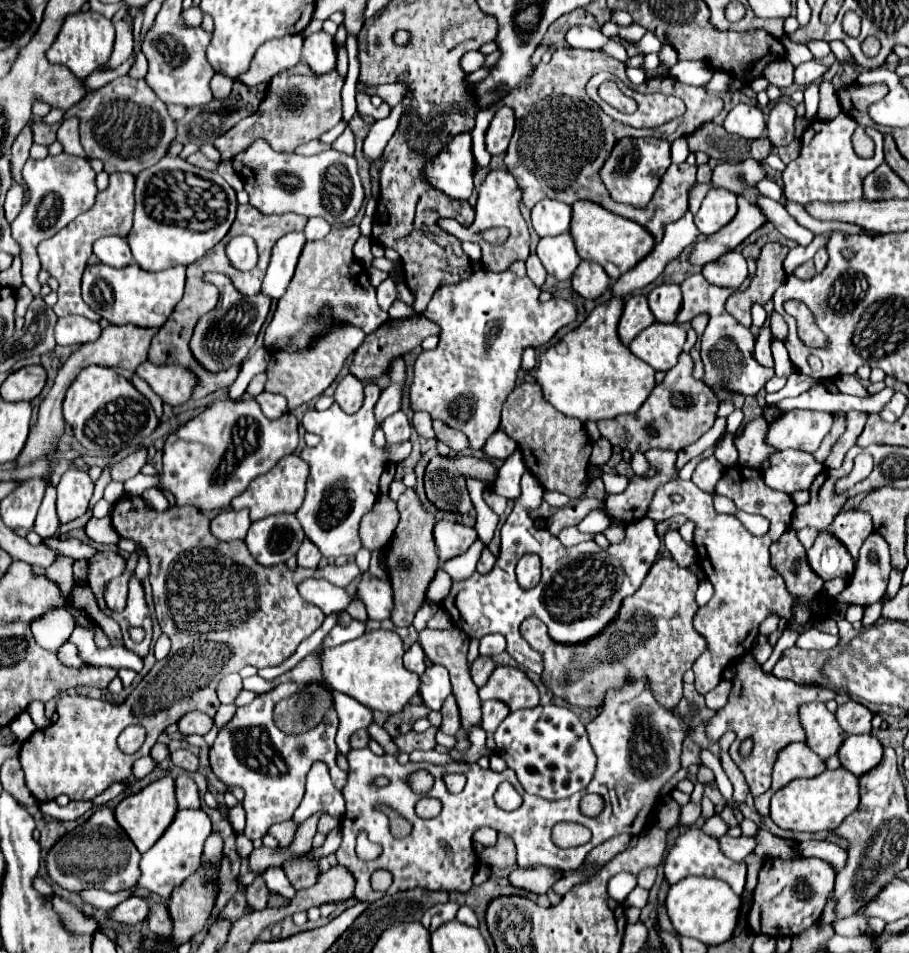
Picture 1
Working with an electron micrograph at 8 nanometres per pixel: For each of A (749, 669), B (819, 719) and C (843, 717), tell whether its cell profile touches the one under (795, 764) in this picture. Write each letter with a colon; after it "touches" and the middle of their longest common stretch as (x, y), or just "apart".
A: touches (774, 764)
B: touches (814, 752)
C: apart

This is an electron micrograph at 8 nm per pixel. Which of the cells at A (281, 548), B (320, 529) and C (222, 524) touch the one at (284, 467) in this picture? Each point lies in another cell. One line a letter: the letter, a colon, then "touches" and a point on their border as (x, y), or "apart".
A: touches (274, 514)
B: touches (306, 480)
C: touches (244, 508)

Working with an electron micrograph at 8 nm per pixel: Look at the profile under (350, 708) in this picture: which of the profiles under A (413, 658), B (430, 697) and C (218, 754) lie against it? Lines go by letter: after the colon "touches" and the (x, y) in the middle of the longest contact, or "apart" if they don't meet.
A: apart
B: apart
C: touches (337, 730)

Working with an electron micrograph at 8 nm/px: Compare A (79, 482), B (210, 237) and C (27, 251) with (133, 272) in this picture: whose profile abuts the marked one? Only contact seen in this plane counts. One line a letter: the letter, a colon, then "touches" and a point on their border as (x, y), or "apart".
A: apart
B: touches (158, 270)
C: apart

